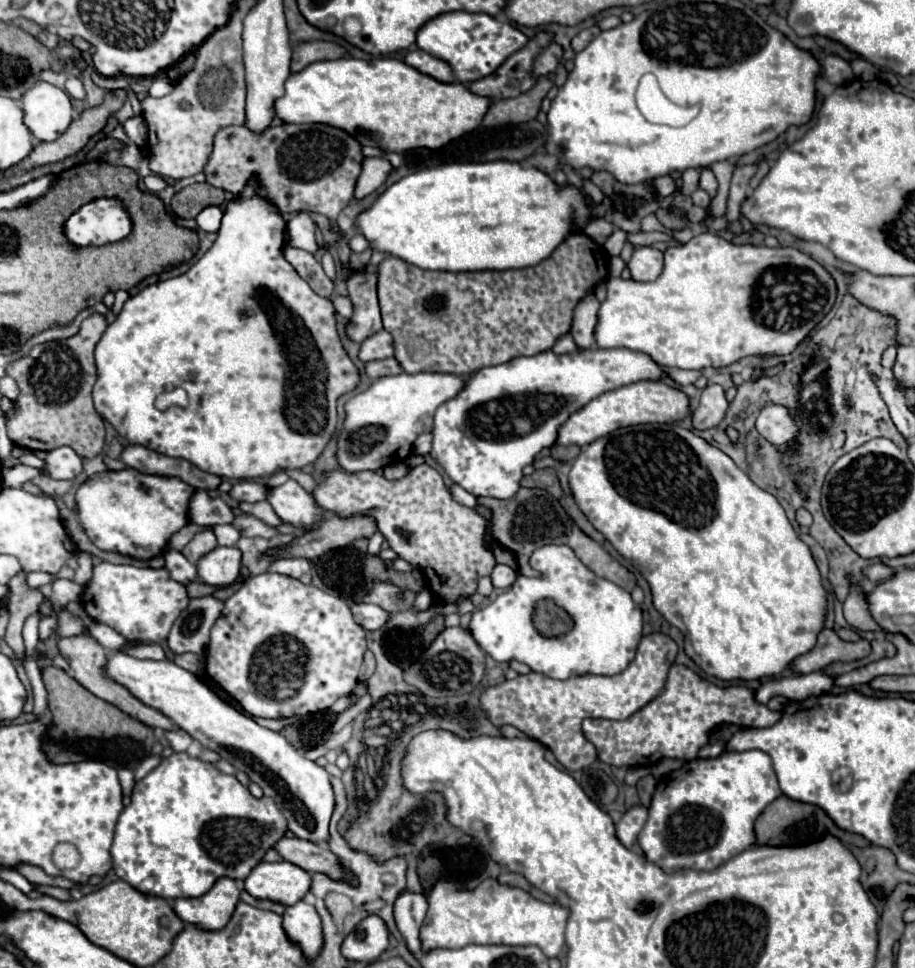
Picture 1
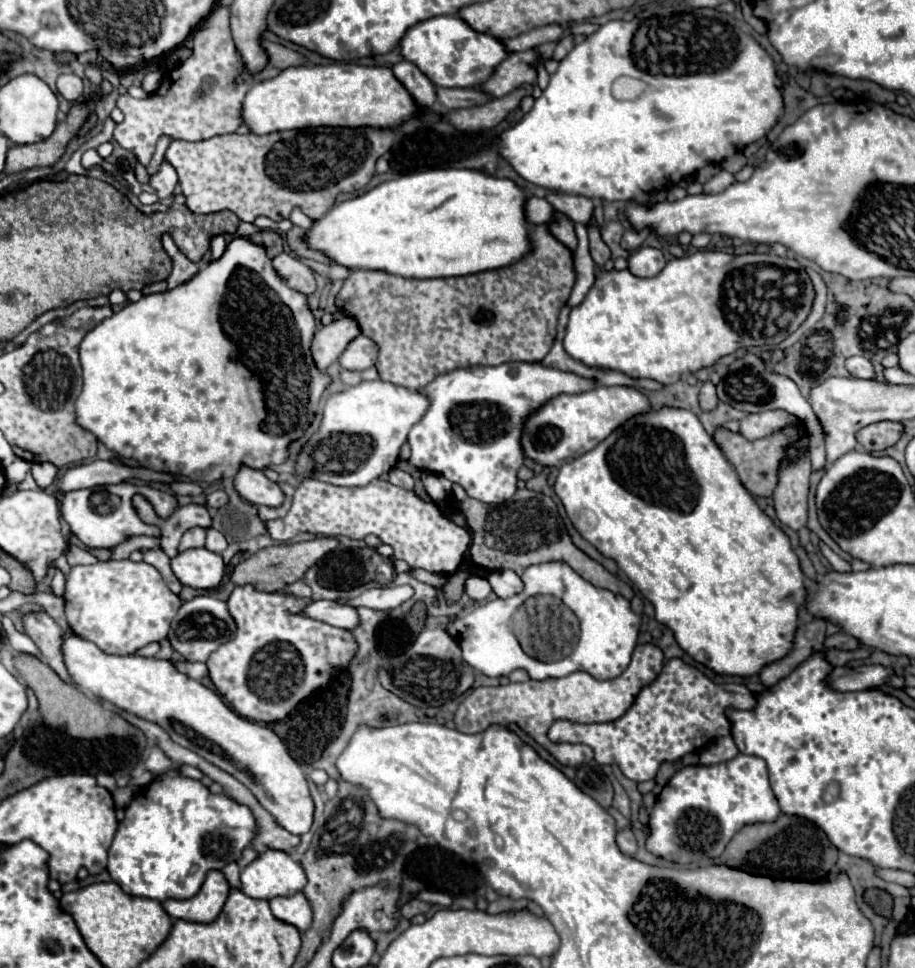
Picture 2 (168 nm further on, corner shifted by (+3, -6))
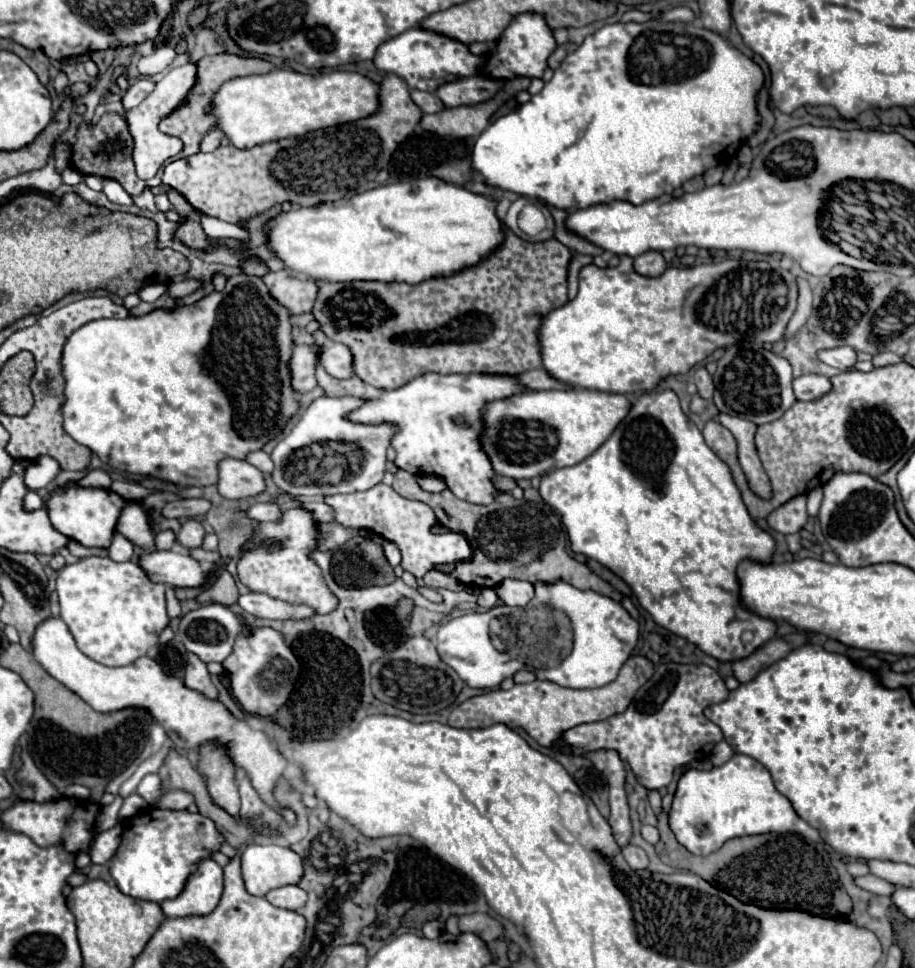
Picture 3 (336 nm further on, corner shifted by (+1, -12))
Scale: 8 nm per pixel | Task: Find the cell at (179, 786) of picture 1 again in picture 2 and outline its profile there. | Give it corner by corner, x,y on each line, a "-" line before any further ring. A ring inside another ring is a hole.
171,764
165,772
157,774
155,780
127,806
125,818
115,832
108,850
106,869
111,880
119,884
125,894
153,898
157,902
165,902
169,898
193,898
211,870
223,870
227,864
239,862
243,850
249,846
249,842
253,842
257,822
253,822
253,812
249,806
241,806
225,794
213,794
199,780
187,778
179,770
181,764

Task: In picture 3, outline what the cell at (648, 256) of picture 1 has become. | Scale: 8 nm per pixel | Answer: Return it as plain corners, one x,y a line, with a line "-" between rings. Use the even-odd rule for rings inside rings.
645,252
645,254
635,256
633,268
635,268
635,272
639,272
641,276
659,276
659,274
665,272
667,264
665,264
661,252

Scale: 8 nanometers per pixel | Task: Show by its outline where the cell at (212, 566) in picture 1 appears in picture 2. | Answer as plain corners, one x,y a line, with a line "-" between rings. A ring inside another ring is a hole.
207,548
179,552
171,560
171,568
183,586
191,586
195,590
217,588
225,576
225,562
221,554

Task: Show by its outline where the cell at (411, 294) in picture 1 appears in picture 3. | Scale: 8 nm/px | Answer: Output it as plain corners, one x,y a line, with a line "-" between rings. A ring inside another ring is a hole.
503,230
505,238
499,248
495,248
487,258
479,260
479,264
463,268
461,272
455,272
451,276
439,276
431,278
419,284
405,284
405,282
319,282
317,298
313,304
313,316
319,322
321,332
333,340
345,344
351,354
353,354
353,372
369,386
379,388
379,390
395,390
409,380
417,378
419,374
427,372
437,372
437,374
509,374
517,376
527,370
535,370
541,366
541,354
539,354
539,344
537,344
537,330
541,324
541,316
545,316
549,310
563,306
567,302
567,266
571,260
571,252
557,240
545,240
545,242
525,242
519,236
515,236
511,230

